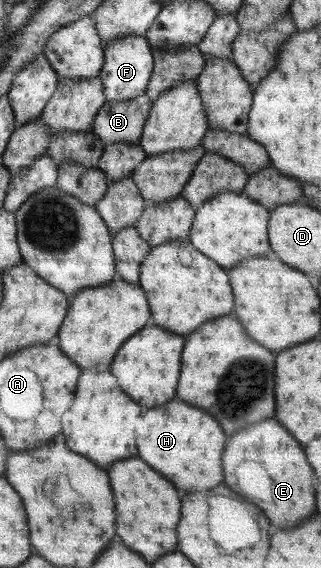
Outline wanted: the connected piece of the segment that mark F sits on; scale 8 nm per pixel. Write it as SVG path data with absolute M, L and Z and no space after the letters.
M134 34L114 37L107 46L103 46L103 63L98 79L102 83L105 101L132 99L145 92L153 69L151 50L144 36Z

